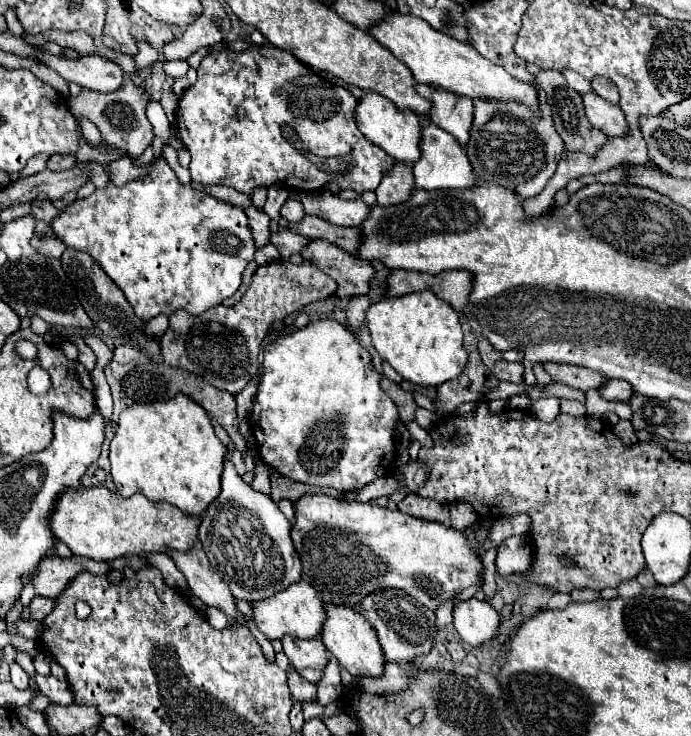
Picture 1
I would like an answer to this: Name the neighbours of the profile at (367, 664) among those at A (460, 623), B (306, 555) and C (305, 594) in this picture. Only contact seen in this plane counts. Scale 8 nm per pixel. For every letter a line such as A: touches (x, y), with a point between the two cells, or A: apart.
A: apart
B: touches (340, 605)
C: touches (325, 621)

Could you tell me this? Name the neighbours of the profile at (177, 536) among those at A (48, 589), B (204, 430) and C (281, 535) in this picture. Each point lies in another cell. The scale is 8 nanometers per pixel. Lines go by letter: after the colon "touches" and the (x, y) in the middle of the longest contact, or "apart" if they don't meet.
A: touches (89, 558)
B: touches (157, 501)
C: touches (198, 528)

